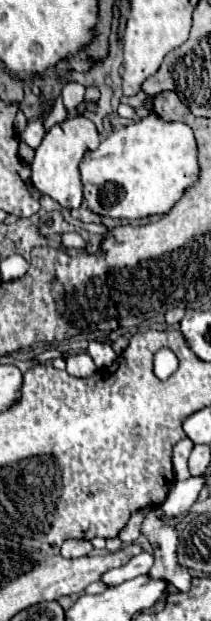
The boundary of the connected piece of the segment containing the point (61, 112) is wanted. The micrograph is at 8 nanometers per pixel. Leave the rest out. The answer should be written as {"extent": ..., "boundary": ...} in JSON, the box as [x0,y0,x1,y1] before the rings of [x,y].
{"extent":[44,97,68,129],"boundary":[[[58,97],[58,99],[56,99],[56,105],[52,107],[52,111],[50,111],[50,115],[48,115],[48,119],[44,121],[44,127],[46,127],[46,129],[50,129],[50,125],[56,125],[56,123],[62,123],[62,121],[64,121],[66,117],[68,117],[68,109],[64,107],[62,99]]]}

